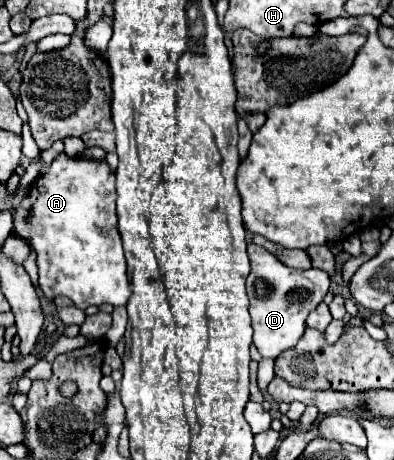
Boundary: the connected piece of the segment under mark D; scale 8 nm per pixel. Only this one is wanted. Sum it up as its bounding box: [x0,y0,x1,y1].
[246,244,330,358]

